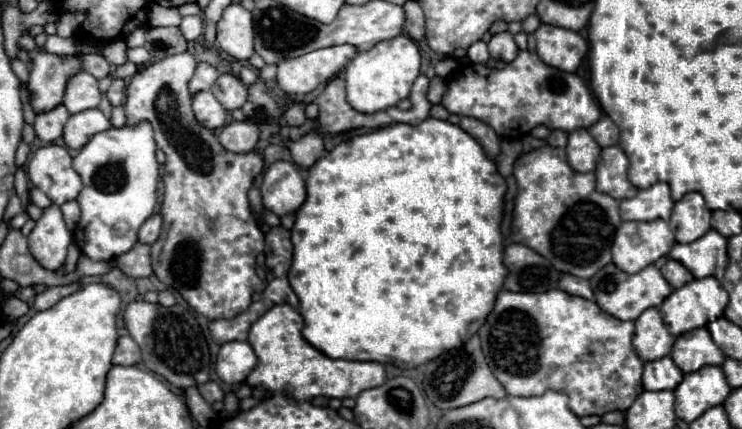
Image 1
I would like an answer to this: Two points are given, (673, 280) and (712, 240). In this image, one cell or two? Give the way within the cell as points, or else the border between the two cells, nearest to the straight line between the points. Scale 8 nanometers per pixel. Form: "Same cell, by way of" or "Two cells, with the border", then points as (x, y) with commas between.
Two cells, with the border (668, 258), (675, 259), (675, 261), (679, 261), (679, 263), (682, 263), (693, 274), (694, 278)

